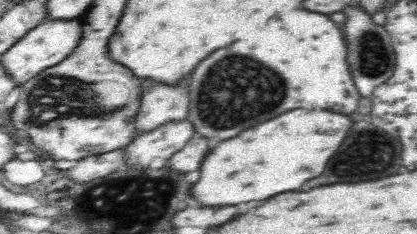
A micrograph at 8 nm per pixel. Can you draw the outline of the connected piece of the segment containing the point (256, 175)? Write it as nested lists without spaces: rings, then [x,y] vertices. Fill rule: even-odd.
[[[290,110],[270,122],[244,130],[208,154],[202,164],[202,178],[194,186],[194,196],[204,206],[230,206],[298,190],[304,182],[318,178],[326,170],[330,158],[350,136],[352,126],[354,122],[348,114]]]

